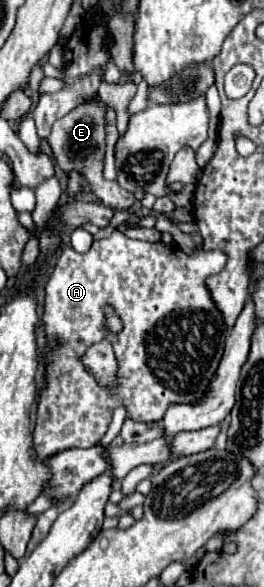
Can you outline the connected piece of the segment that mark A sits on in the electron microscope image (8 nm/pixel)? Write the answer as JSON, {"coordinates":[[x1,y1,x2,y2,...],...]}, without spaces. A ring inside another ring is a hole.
{"coordinates":[[114,232,110,238,104,238,104,240,94,240,92,248,86,252,86,254,78,254,74,248,64,248,56,266,54,266,54,272,50,274,48,282,46,282,46,304,44,304,44,314,42,314,42,322,44,322,44,330,46,330,46,336,48,338,58,338,60,340,60,348,50,352,48,354,48,368,46,368,46,382,48,382,48,388,42,390,42,394,38,396,38,408,36,408,36,426,34,426,34,450,38,454,38,460,46,460,50,458,52,454,60,452,60,450,66,450,66,448,86,448,86,446,94,446,100,442,100,438,106,434,108,430,108,424,112,420,112,410,116,406,126,406,128,410,128,416,132,420,138,420,138,422,158,422,166,408,172,404,172,402,194,402,198,400,204,390,208,388,208,382,210,378,214,376,214,370,222,358,222,346,224,346,224,340,226,340,226,334,228,334,228,328,224,326,222,322,222,314,218,314,212,298,210,298,210,292,204,284,204,280,210,276,210,274,216,274,218,270,222,270,222,266,226,264,226,254,224,252,204,252,204,250,198,250,194,256,170,256,170,266,168,270,162,268,162,274,160,274,160,244,152,244,152,242,146,242,141,240,135,240,126,238,122,232],[104,306,110,306,114,310,114,314,122,320,122,330,120,332,108,332,106,330,106,316,104,316],[106,338,112,348,114,348,114,354,116,354,116,360,118,360,118,376,120,376,120,386,114,388,114,390,106,390,102,386,98,386,98,382,94,382,94,378,90,376,90,372,82,366,82,362,78,360,84,350,92,344,92,342,98,342]]}

